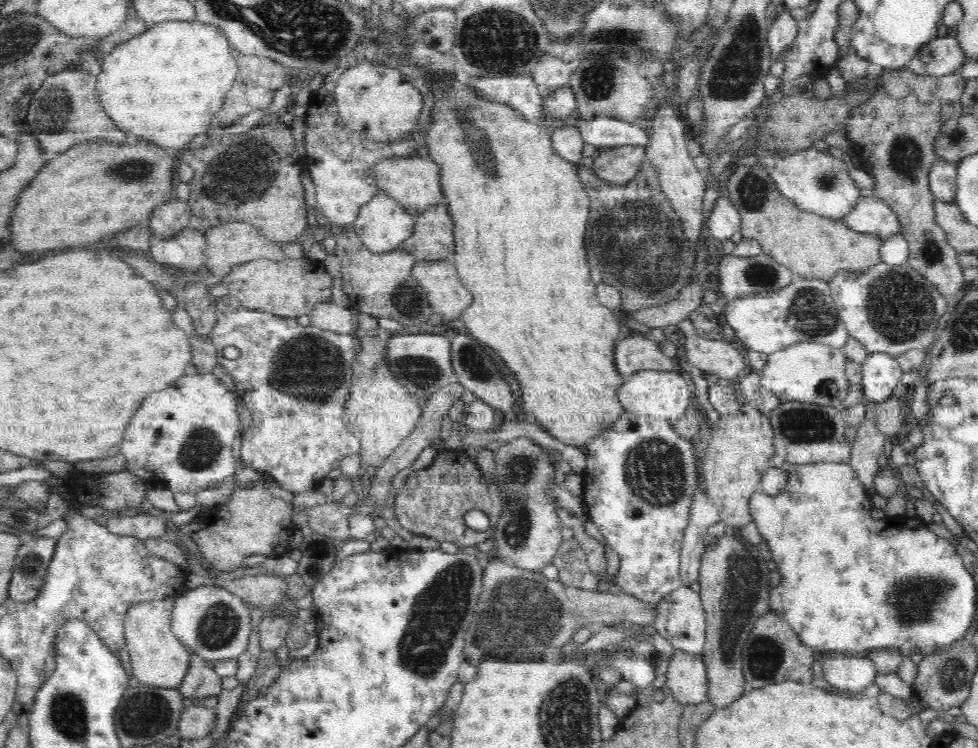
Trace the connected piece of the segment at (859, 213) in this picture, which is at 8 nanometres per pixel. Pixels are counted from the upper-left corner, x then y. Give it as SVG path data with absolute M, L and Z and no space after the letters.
M875 194L860 197L858 204L841 219L856 232L887 239L901 230L897 214Z

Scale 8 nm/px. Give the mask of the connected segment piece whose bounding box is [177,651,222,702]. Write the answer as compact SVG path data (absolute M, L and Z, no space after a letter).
M190 651L188 672L177 688L184 698L201 702L208 696L219 695L222 690L222 677L216 674L211 664Z

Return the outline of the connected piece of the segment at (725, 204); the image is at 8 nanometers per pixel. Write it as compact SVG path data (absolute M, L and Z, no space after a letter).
M720 196L708 219L708 236L714 246L720 246L725 239L741 230L741 218L732 200Z

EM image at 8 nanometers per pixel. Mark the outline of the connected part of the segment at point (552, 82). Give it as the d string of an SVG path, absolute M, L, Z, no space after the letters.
M547 54L540 58L538 65L532 69L531 75L545 99L557 88L566 86L572 76L572 69L571 63Z

